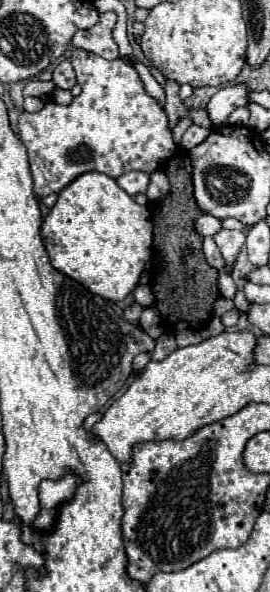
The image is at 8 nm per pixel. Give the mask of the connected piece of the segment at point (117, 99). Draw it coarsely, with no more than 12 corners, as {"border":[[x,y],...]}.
{"border":[[71,55],[81,95],[21,113],[35,195],[153,173],[177,149],[129,63]]}

